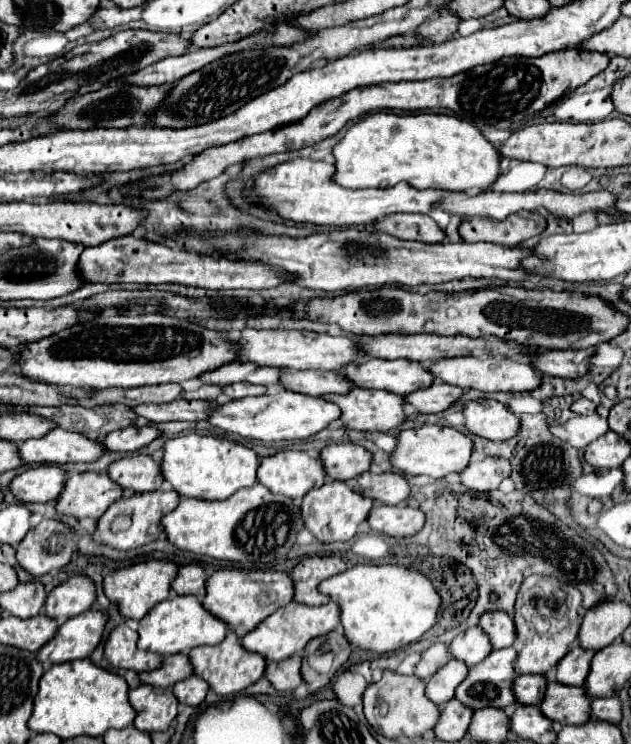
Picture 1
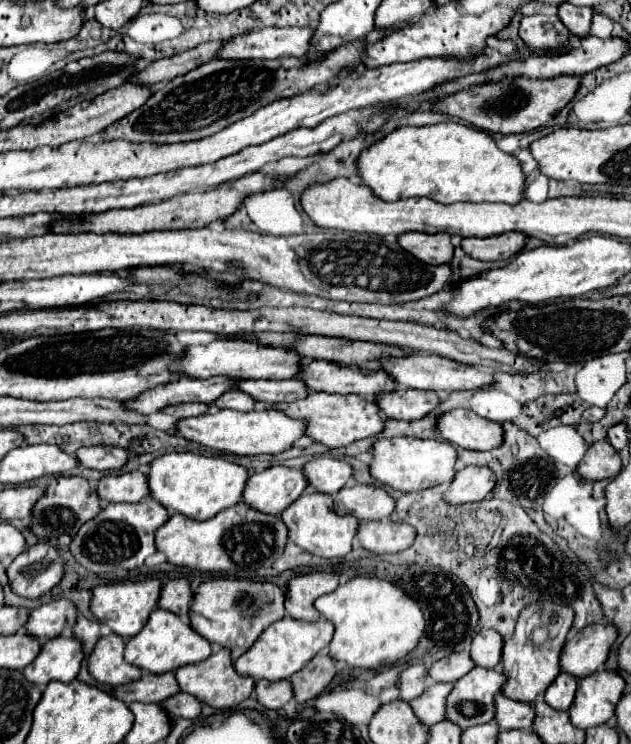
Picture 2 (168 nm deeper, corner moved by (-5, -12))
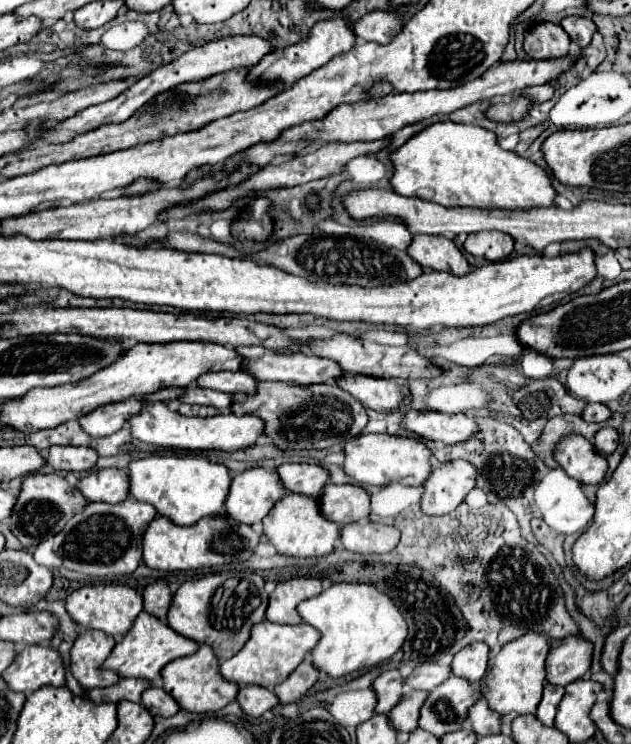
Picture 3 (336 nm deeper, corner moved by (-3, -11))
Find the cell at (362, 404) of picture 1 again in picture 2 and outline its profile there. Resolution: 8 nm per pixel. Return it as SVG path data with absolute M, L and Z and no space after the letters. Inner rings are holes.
M315 392L315 396L307 396L307 400L297 400L295 404L273 404L273 408L279 408L289 416L307 420L309 438L323 442L329 448L349 446L355 440L379 436L385 428L385 416L381 414L377 402L361 396L331 396L327 392Z

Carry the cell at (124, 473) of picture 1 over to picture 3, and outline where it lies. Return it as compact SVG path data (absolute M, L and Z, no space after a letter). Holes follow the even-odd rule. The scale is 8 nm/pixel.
M99 469L79 479L77 489L87 501L119 503L129 495L129 477L121 469Z

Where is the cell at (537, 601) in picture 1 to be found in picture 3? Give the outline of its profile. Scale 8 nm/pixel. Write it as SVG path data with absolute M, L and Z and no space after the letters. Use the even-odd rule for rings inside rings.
M525 633L521 639L507 643L489 659L485 677L481 679L481 695L487 705L499 715L527 715L537 709L545 683L545 657L549 653L549 641L545 635Z

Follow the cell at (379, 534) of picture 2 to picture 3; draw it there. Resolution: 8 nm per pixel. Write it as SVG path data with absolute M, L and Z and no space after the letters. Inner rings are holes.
M373 521L349 523L341 529L341 543L353 553L389 553L399 543L399 531Z

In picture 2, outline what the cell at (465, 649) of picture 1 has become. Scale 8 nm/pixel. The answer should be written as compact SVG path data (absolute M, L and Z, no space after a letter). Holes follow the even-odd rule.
M453 652L453 654L437 660L429 668L429 678L435 682L457 682L473 668L475 668L475 662L471 660L469 652Z

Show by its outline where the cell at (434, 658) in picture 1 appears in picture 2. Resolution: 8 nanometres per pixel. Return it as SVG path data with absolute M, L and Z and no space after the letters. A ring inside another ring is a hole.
M413 664L407 670L401 672L401 696L403 700L415 700L419 698L427 688L429 668L425 664Z

